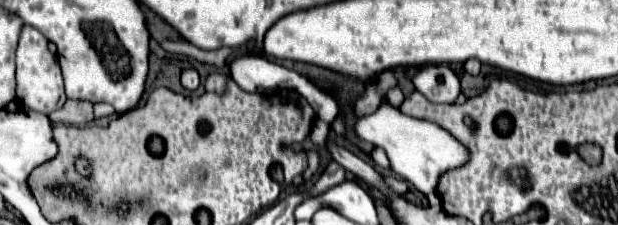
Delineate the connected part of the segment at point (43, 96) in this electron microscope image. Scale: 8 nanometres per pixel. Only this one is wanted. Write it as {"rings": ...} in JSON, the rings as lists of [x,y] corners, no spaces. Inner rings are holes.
{"rings":[[[22,27],[20,33],[20,43],[16,51],[16,81],[18,81],[18,99],[44,115],[50,115],[52,111],[60,109],[66,103],[66,93],[64,93],[64,83],[62,83],[62,73],[56,57],[48,51],[48,39],[34,27]]]}

